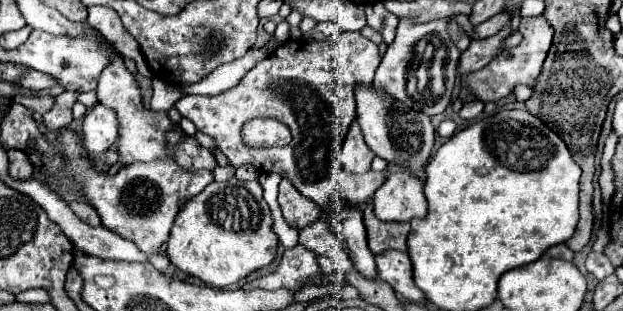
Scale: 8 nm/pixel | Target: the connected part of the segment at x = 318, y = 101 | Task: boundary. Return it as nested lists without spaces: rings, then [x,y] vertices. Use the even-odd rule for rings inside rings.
[[[342,31],[324,41],[286,41],[270,57],[260,61],[244,79],[216,97],[208,95],[186,95],[176,103],[180,115],[194,121],[198,131],[214,137],[216,147],[226,155],[232,167],[252,165],[258,171],[278,173],[308,199],[322,207],[322,217],[318,223],[300,229],[300,243],[317,255],[328,257],[336,269],[342,269],[350,277],[350,285],[362,287],[364,277],[358,275],[354,265],[348,261],[346,253],[338,247],[335,233],[328,226],[330,197],[340,193],[350,203],[364,205],[372,199],[374,191],[384,183],[384,173],[366,173],[354,177],[344,173],[338,153],[344,137],[356,119],[354,91],[358,85],[372,85],[374,73],[380,65],[378,45],[360,33]],[[268,117],[276,119],[292,131],[292,141],[286,147],[274,149],[250,149],[242,145],[240,127],[242,123]]]

